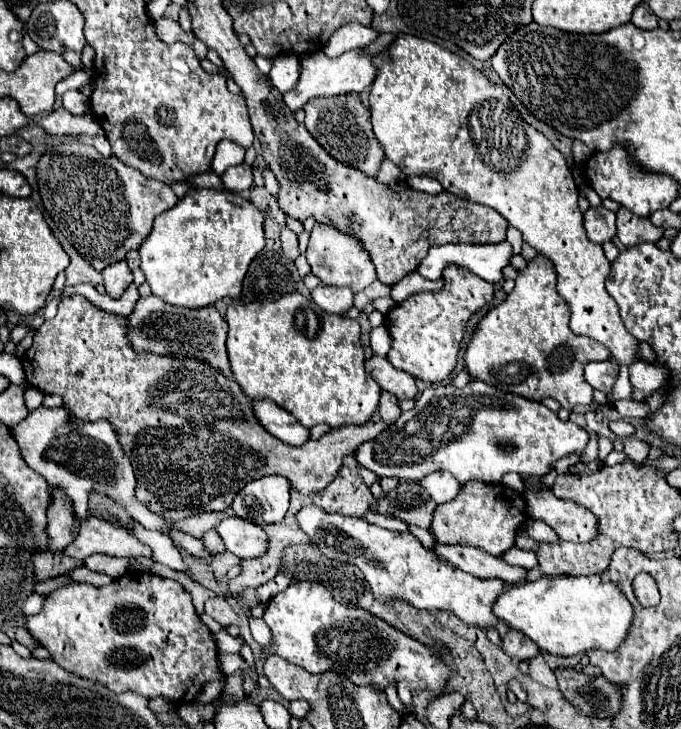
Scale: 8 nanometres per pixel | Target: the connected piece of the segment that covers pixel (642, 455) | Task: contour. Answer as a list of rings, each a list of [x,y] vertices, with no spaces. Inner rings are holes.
[[[634,437],[624,439],[624,453],[634,461],[634,463],[642,463],[648,457],[650,447],[644,441],[638,441]]]

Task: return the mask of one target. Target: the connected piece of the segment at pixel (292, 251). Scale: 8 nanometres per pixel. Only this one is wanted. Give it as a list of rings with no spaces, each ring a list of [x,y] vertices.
[[[284,225],[284,227],[282,227],[282,235],[280,235],[280,239],[282,239],[282,251],[284,251],[290,259],[296,259],[296,257],[300,255],[296,233],[290,231],[290,229]]]

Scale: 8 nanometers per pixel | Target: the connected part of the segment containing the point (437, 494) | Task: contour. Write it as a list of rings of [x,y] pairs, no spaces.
[[[434,471],[428,477],[420,481],[420,485],[426,489],[426,493],[436,501],[436,503],[446,503],[454,499],[460,491],[460,483],[446,471]]]

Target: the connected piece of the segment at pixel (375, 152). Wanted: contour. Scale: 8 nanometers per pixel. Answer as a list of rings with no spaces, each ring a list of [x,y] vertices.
[[[356,93],[350,95],[336,95],[336,97],[318,97],[306,103],[306,129],[312,133],[312,137],[326,149],[330,157],[336,161],[360,169],[368,175],[376,175],[380,161],[384,159],[384,151],[380,143],[376,141],[370,125],[370,113],[362,105],[360,97]]]

